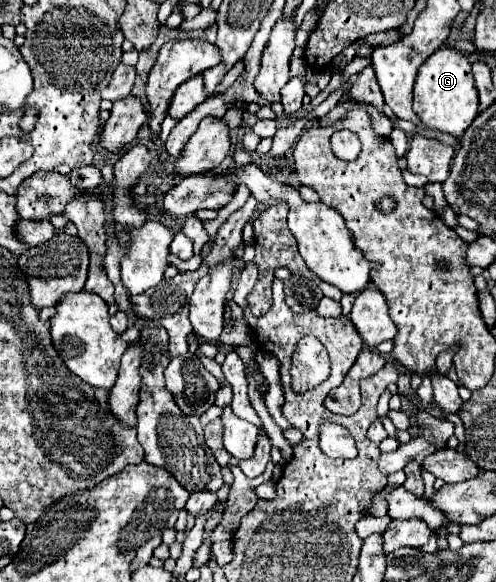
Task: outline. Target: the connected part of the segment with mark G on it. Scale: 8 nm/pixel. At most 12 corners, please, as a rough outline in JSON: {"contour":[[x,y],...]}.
{"contour":[[435,50],[413,86],[421,124],[459,138],[479,100],[467,56]]}

